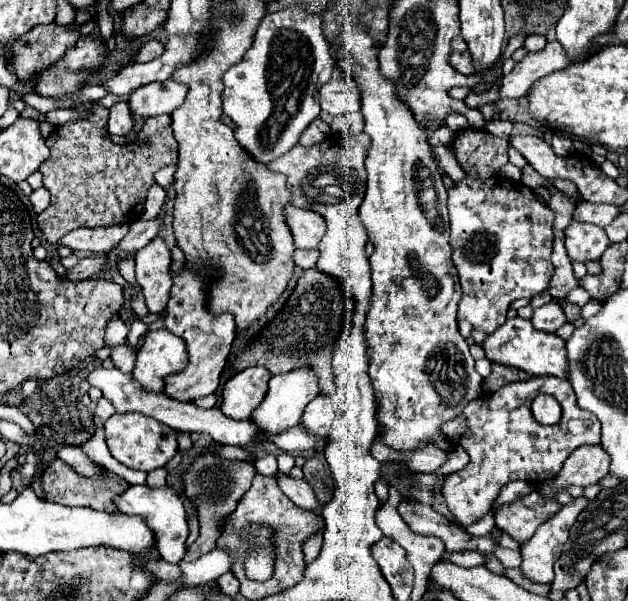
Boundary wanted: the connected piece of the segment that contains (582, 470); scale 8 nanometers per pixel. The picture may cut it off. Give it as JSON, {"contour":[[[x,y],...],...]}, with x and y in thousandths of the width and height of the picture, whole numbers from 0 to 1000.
{"contour":[[[927,740],[914,747],[914,754],[908,754],[895,777],[895,787],[889,787],[882,800],[873,800],[860,814],[876,830],[882,830],[882,820],[892,814],[904,814],[904,807],[936,810],[943,804],[952,804],[962,790],[968,790],[968,774],[971,757],[959,740]]]}

